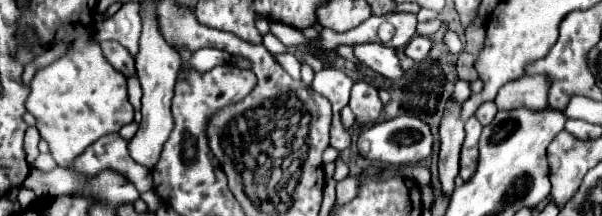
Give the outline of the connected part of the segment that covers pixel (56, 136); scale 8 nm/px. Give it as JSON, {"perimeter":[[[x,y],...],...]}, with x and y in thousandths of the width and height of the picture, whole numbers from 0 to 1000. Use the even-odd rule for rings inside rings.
{"perimeter":[[[101,139],[88,157],[91,194],[105,176],[121,176],[108,259],[95,269],[81,306],[71,306],[58,333],[51,370],[51,426],[45,454],[45,509],[61,556],[61,602],[71,648],[81,667],[81,704],[91,731],[95,769],[115,778],[131,713],[145,694],[161,639],[194,611],[201,583],[221,556],[221,491],[211,444],[211,380],[198,324],[191,324],[164,204],[151,194],[151,139]]]}

